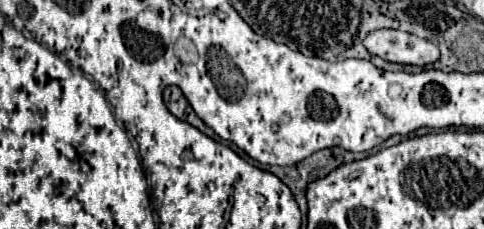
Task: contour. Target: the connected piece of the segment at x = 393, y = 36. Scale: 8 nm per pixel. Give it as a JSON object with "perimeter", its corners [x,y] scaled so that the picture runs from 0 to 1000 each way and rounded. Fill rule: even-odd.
{"perimeter":[[[771,131],[750,192],[767,236],[800,271],[886,288],[907,262],[907,210],[895,183],[829,131]]]}

